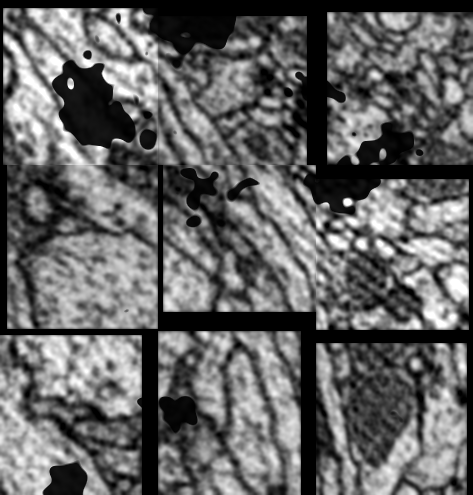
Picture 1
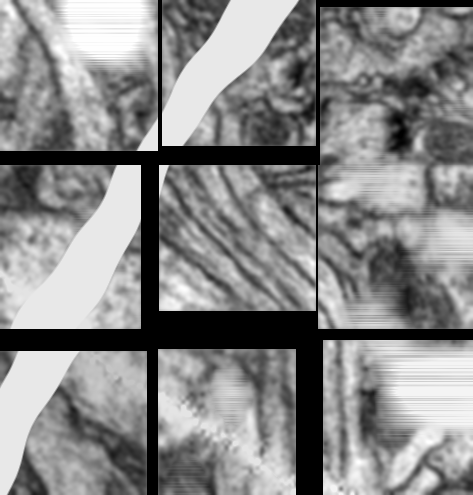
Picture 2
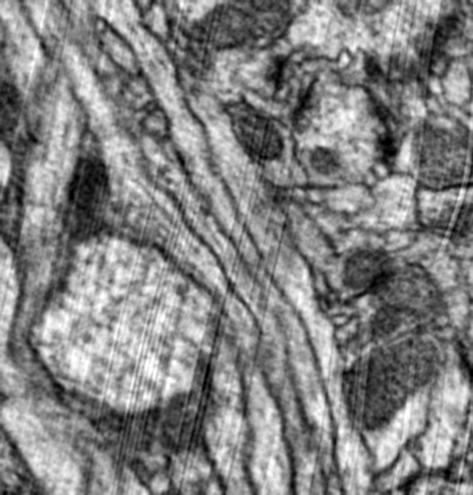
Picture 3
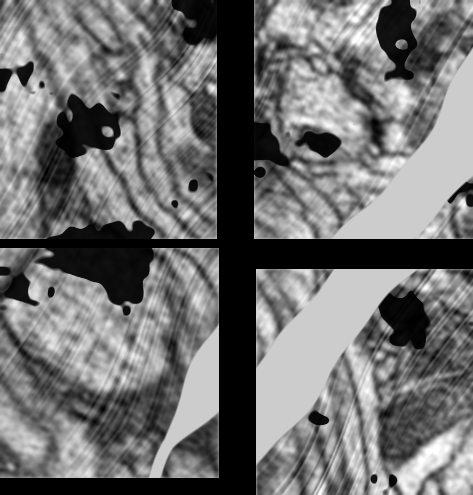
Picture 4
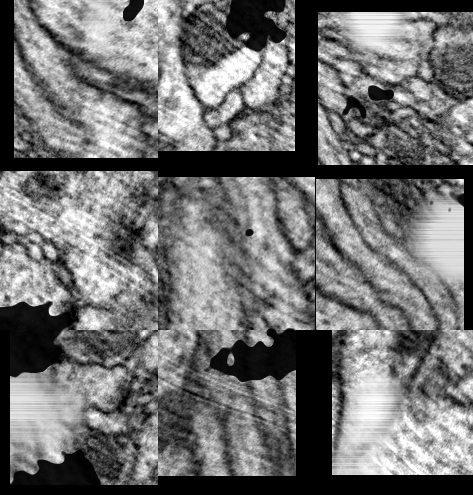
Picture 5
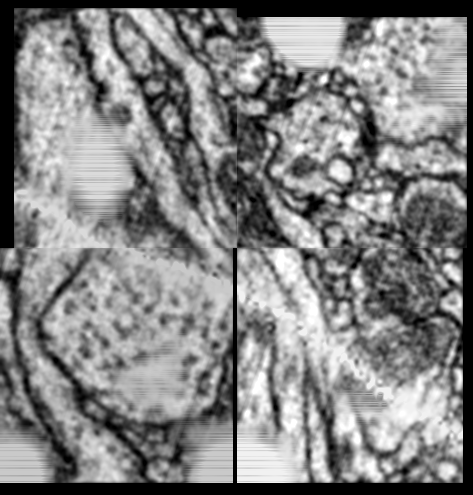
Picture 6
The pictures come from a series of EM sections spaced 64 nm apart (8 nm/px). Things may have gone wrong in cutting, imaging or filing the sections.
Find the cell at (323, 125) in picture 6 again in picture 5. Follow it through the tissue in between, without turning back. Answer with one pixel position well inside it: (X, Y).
(17, 297)

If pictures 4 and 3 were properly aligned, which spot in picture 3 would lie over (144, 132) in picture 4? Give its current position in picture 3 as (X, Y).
(185, 149)

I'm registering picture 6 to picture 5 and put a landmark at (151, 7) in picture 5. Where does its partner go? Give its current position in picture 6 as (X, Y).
(133, 345)

